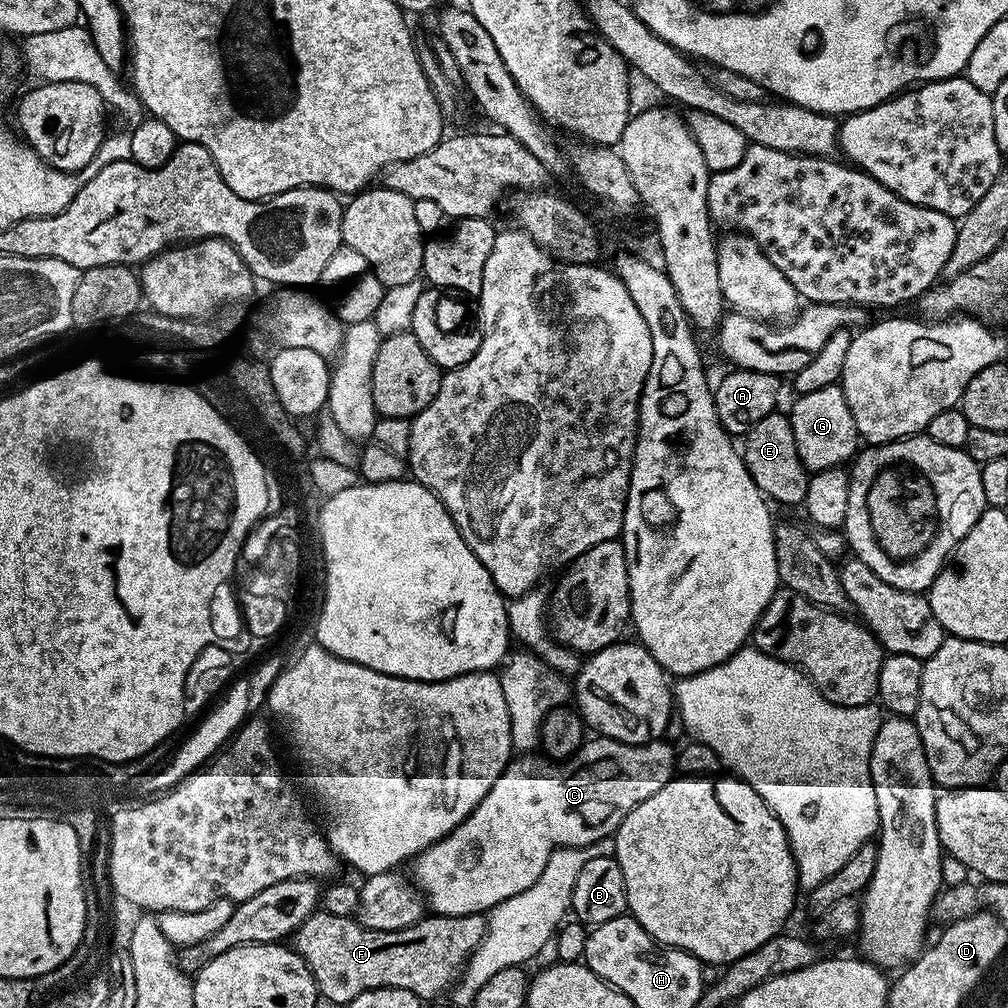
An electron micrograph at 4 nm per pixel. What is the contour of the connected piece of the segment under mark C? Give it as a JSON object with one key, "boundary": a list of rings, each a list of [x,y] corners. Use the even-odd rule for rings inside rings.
{"boundary":[[[597,735],[595,738],[585,739],[584,745],[570,757],[569,760],[553,762],[540,754],[520,754],[509,763],[504,773],[490,786],[486,798],[478,802],[478,806],[465,820],[450,834],[443,836],[438,842],[430,845],[425,852],[419,852],[411,861],[411,879],[417,889],[426,897],[426,904],[438,916],[479,916],[492,911],[494,906],[506,902],[506,898],[514,898],[514,894],[522,894],[522,890],[530,890],[534,882],[538,882],[538,874],[546,870],[546,862],[555,848],[585,848],[588,844],[596,844],[599,840],[607,840],[615,833],[617,826],[646,798],[658,794],[662,786],[669,784],[676,772],[676,752],[670,745],[664,744],[663,739],[650,740],[647,744],[623,744],[617,740],[609,740],[607,736]]]}

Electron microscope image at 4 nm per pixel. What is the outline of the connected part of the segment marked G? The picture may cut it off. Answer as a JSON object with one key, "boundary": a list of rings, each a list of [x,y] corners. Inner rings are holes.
{"boundary":[[[839,384],[822,386],[822,390],[796,396],[793,401],[790,419],[794,426],[794,442],[809,473],[847,465],[857,455],[858,437],[854,426],[854,414],[850,414],[846,394],[840,389]]]}

